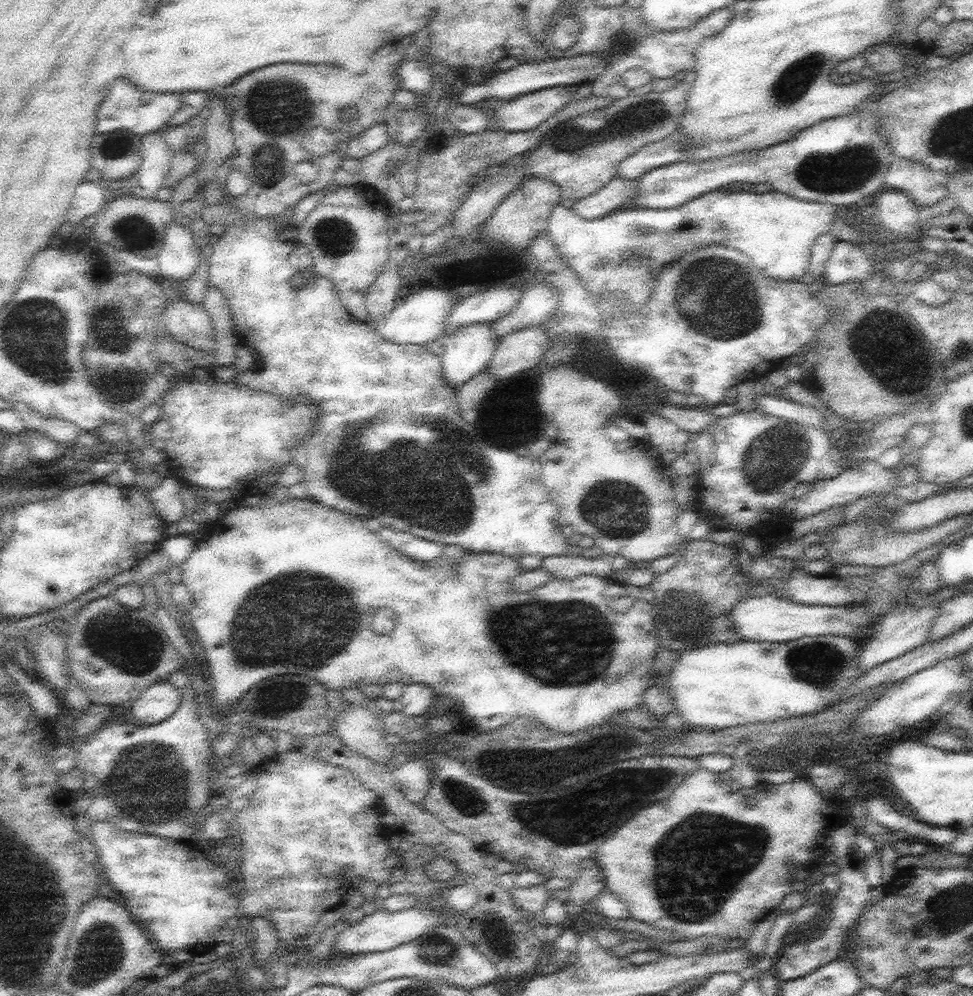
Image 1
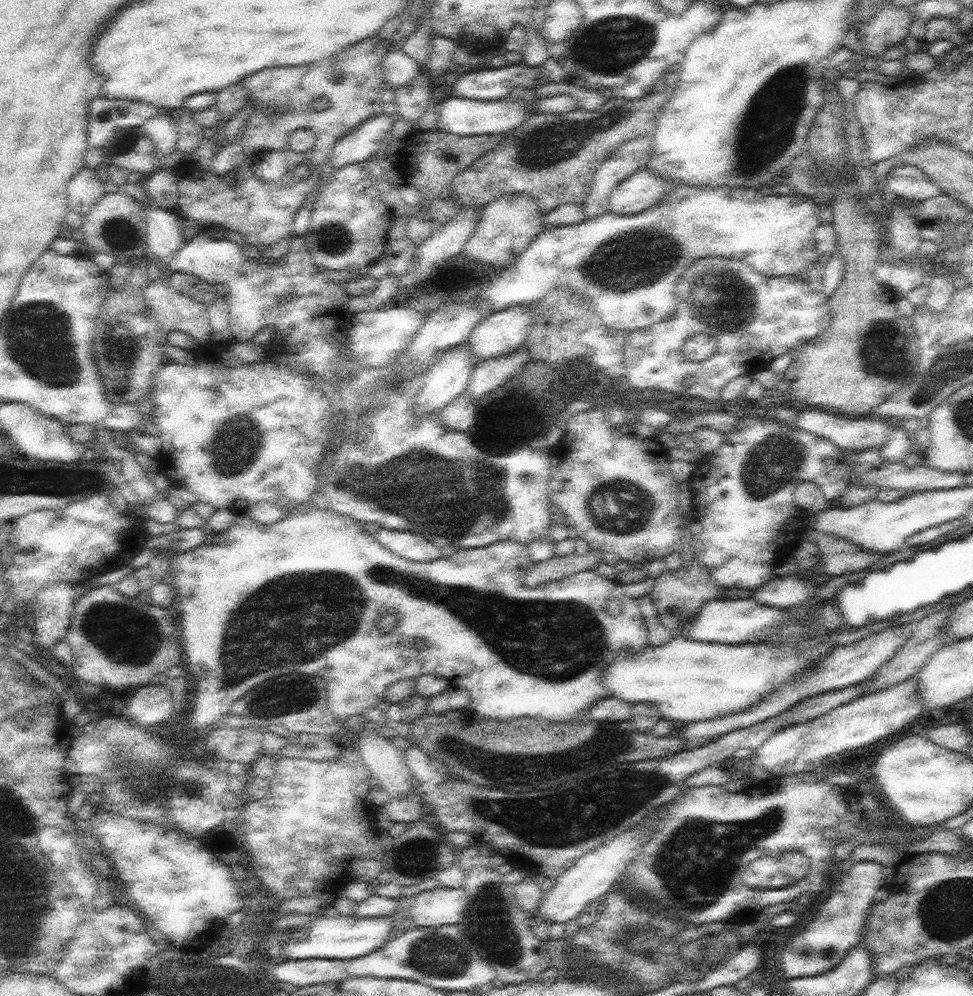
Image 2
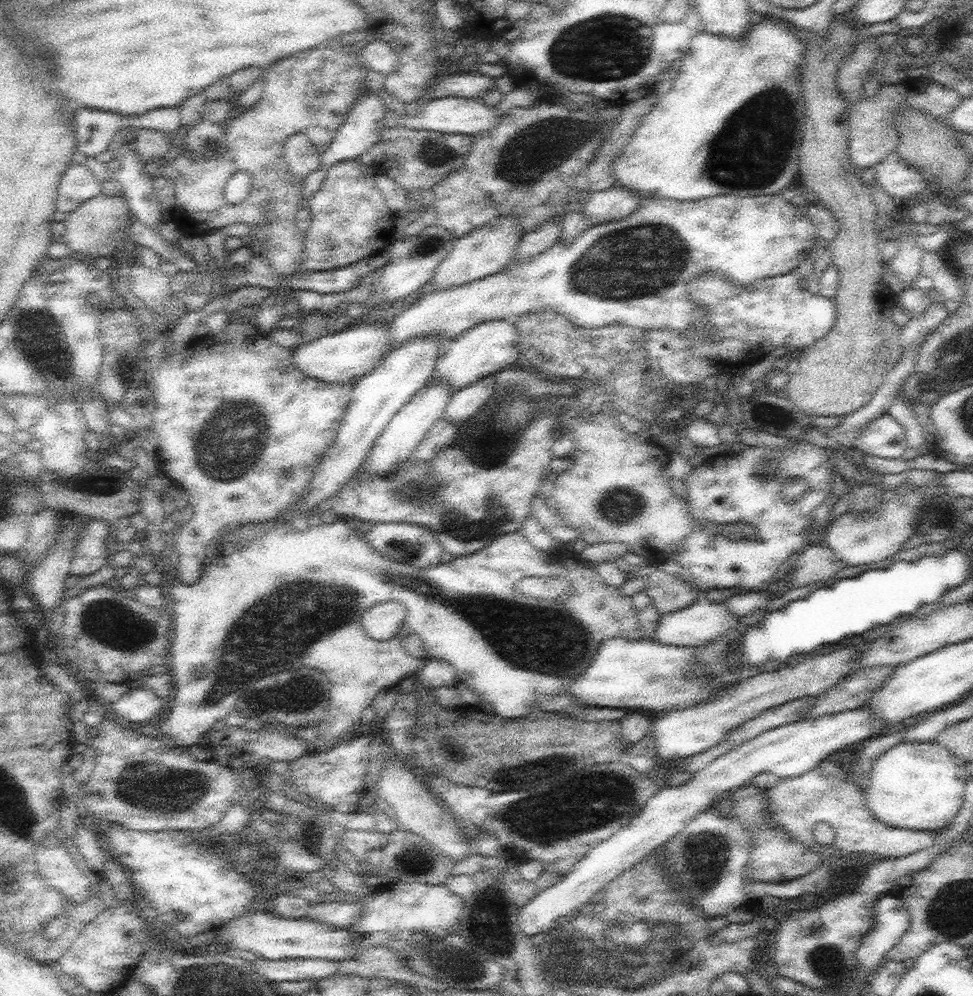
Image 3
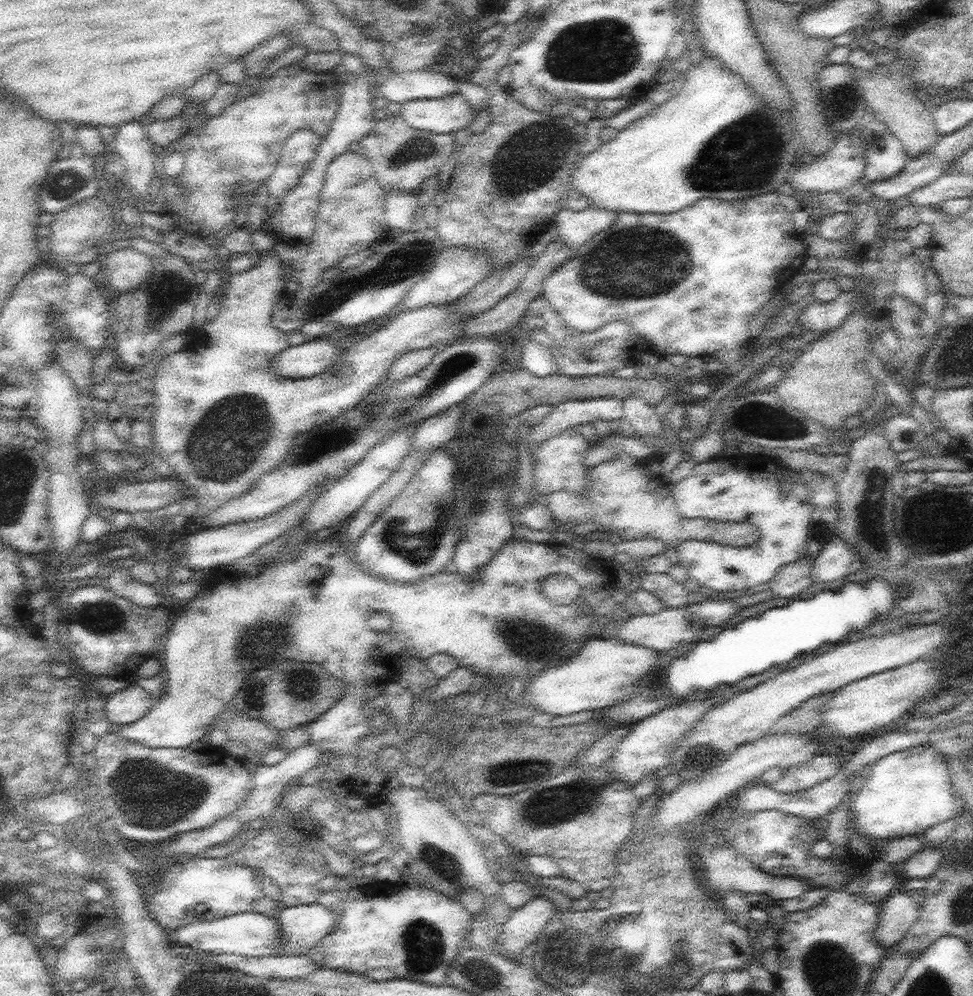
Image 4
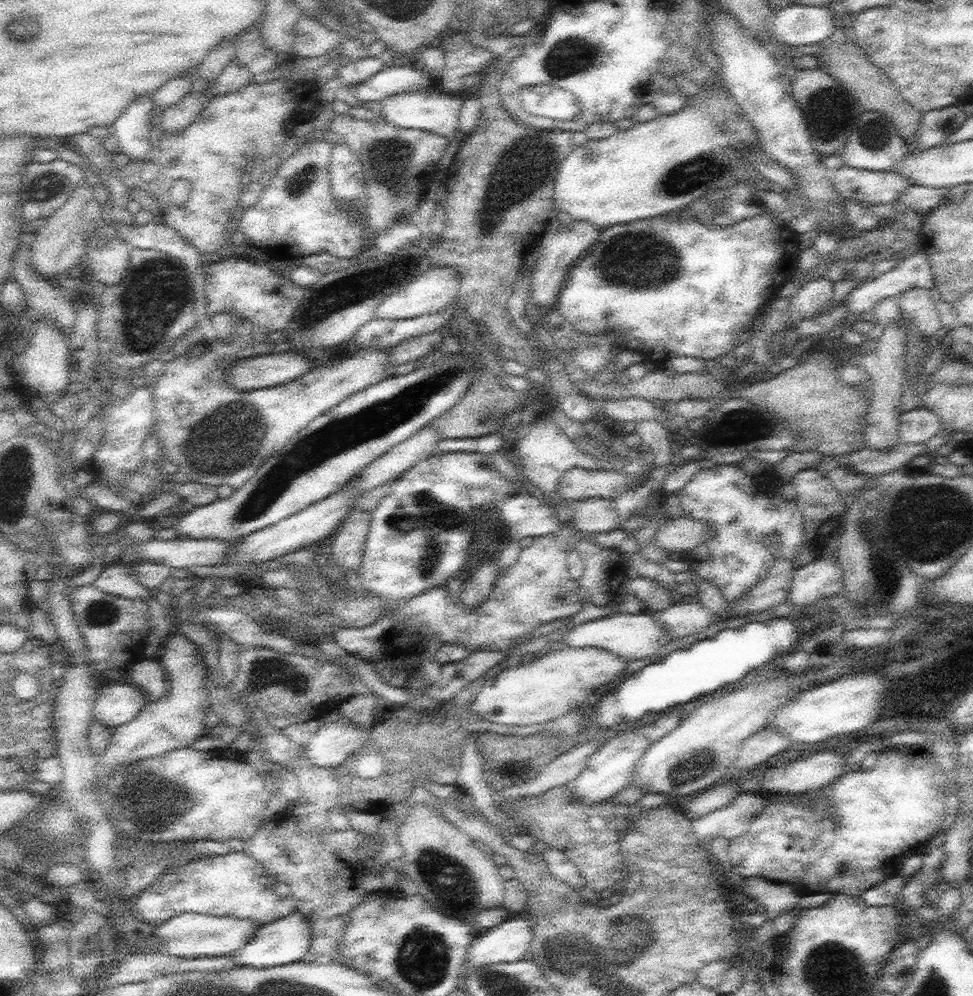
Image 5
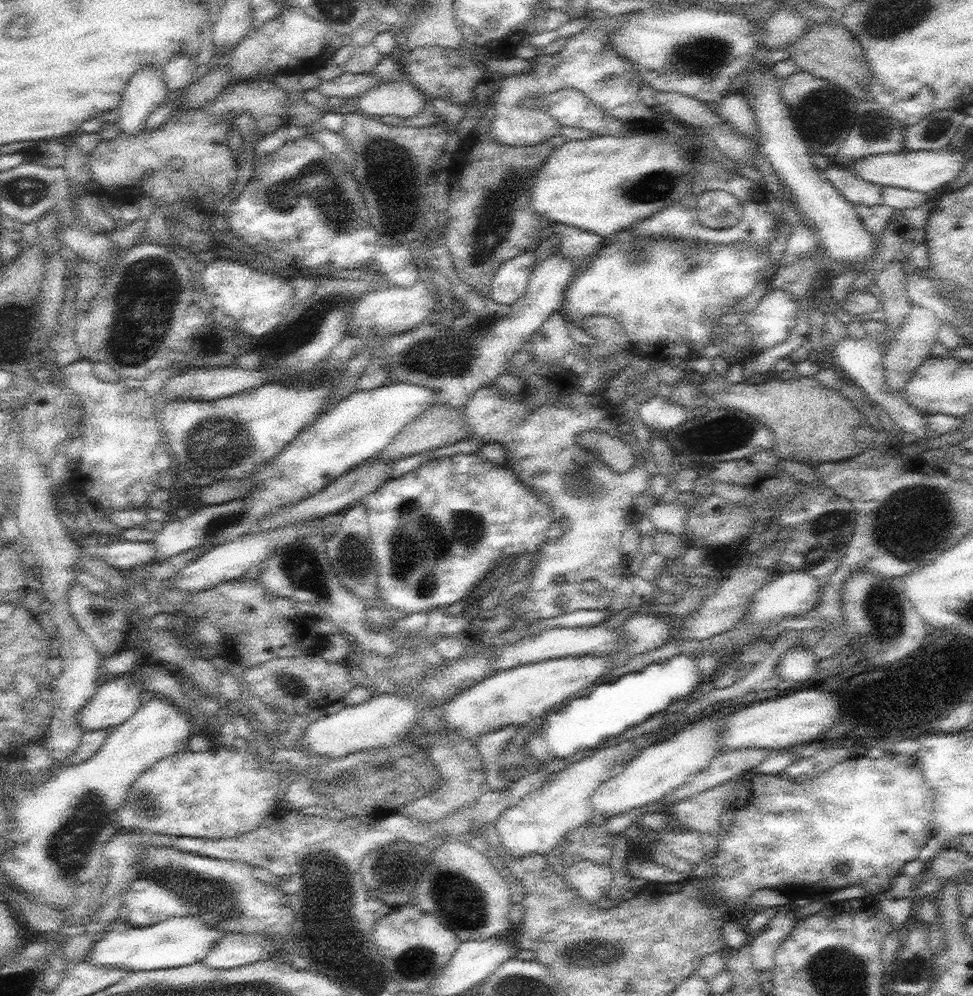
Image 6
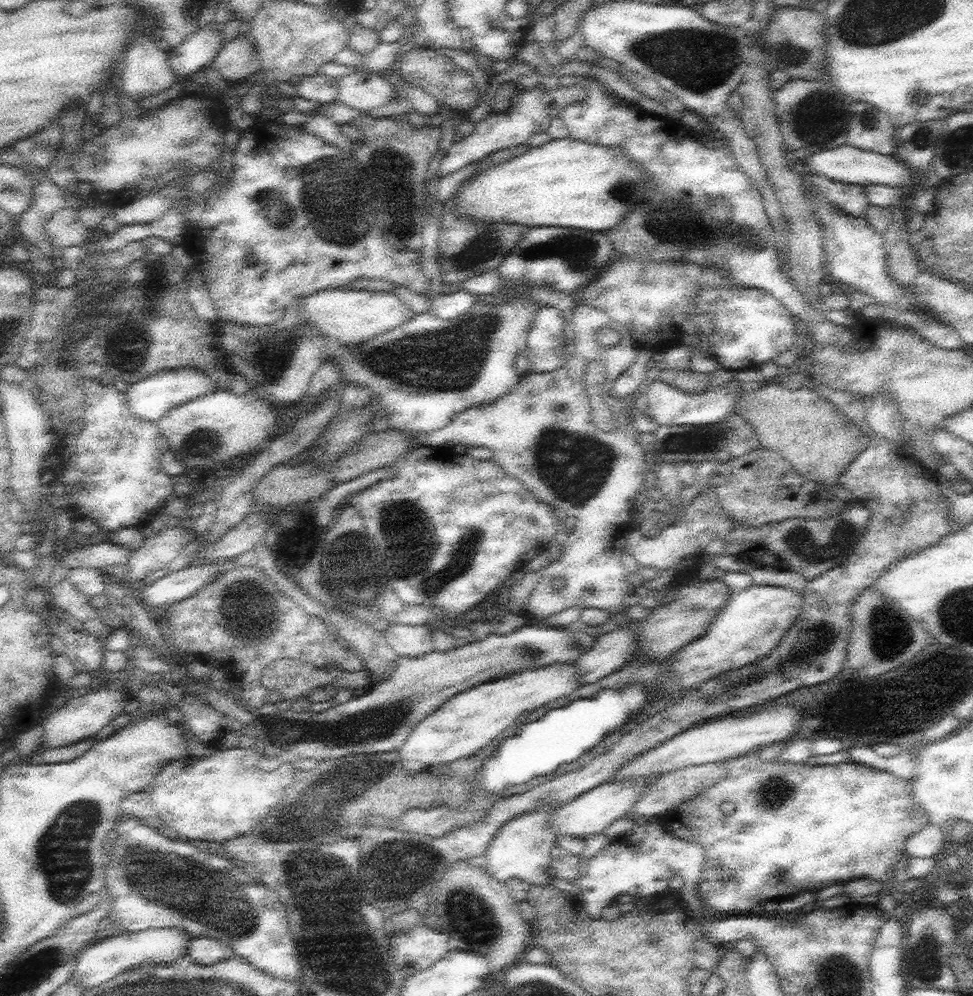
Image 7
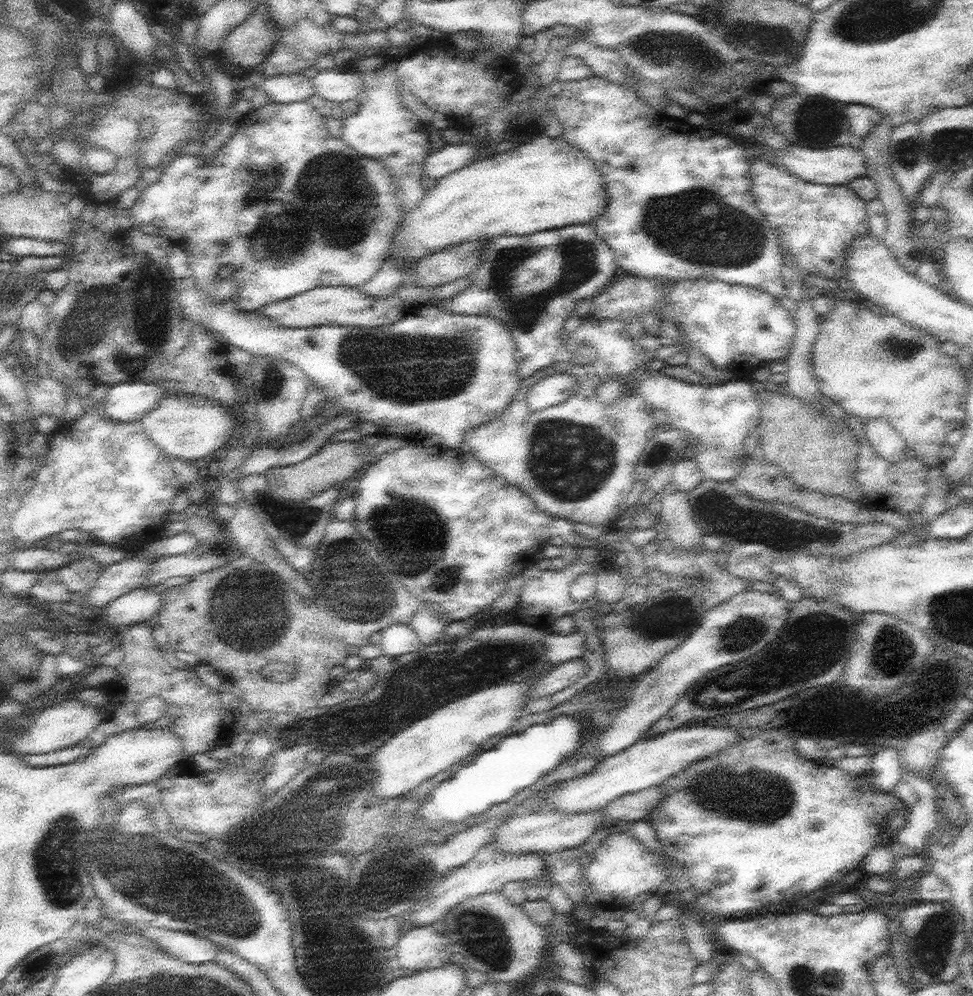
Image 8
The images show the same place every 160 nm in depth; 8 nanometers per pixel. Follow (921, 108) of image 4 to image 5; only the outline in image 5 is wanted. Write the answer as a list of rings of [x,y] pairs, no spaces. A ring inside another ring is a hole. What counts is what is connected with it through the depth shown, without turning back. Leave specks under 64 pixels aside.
[[[828,40],[820,42],[820,44],[826,46],[826,49],[819,54],[814,54],[822,63],[819,67],[835,76],[848,90],[851,90],[865,111],[884,113],[893,122],[897,133],[909,145],[916,144],[922,114],[904,100],[896,83],[888,76],[888,73],[877,67],[856,41],[836,43]]]

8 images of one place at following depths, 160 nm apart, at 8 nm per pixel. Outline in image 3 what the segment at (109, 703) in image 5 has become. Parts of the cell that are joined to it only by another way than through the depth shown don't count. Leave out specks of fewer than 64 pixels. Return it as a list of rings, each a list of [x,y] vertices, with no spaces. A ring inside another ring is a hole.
[[[143,685],[122,695],[114,704],[114,710],[127,722],[140,722],[143,725],[148,720],[158,717],[162,712],[163,703],[164,701],[150,688]]]

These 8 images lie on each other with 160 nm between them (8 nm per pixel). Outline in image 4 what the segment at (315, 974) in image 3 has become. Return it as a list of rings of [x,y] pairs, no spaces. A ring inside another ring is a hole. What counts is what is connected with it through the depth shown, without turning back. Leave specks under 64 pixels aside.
[[[308,953],[272,955],[262,958],[220,954],[216,955],[216,962],[222,966],[242,966],[242,964],[246,966],[248,964],[248,974],[256,978],[282,978],[282,980],[304,978],[321,967],[310,958]]]

